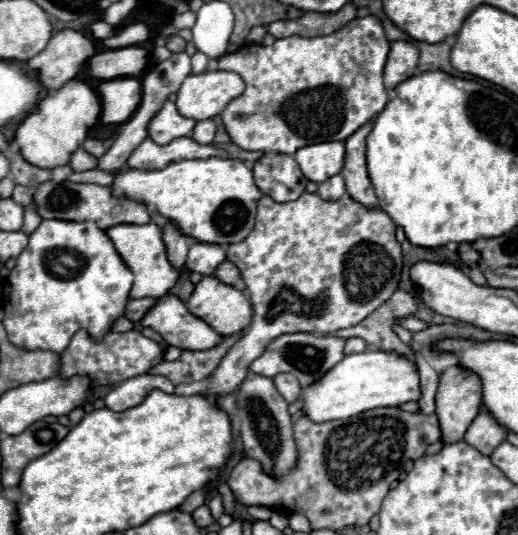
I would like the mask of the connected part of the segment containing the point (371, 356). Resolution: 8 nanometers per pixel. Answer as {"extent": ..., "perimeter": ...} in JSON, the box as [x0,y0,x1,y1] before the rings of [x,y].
{"extent":[301,350,419,422],"perimeter":[[[367,350],[345,356],[339,364],[327,370],[321,380],[301,388],[303,414],[311,422],[329,422],[351,418],[379,406],[401,406],[409,400],[419,400],[419,374],[417,368],[399,354]]]}

